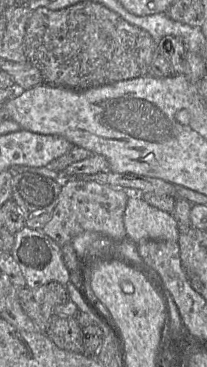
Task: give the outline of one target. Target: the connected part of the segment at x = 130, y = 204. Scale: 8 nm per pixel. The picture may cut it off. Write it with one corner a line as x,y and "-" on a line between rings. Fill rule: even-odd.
139,194
129,195
123,224
127,238
136,244
144,240
178,241
180,234
171,213
150,206

